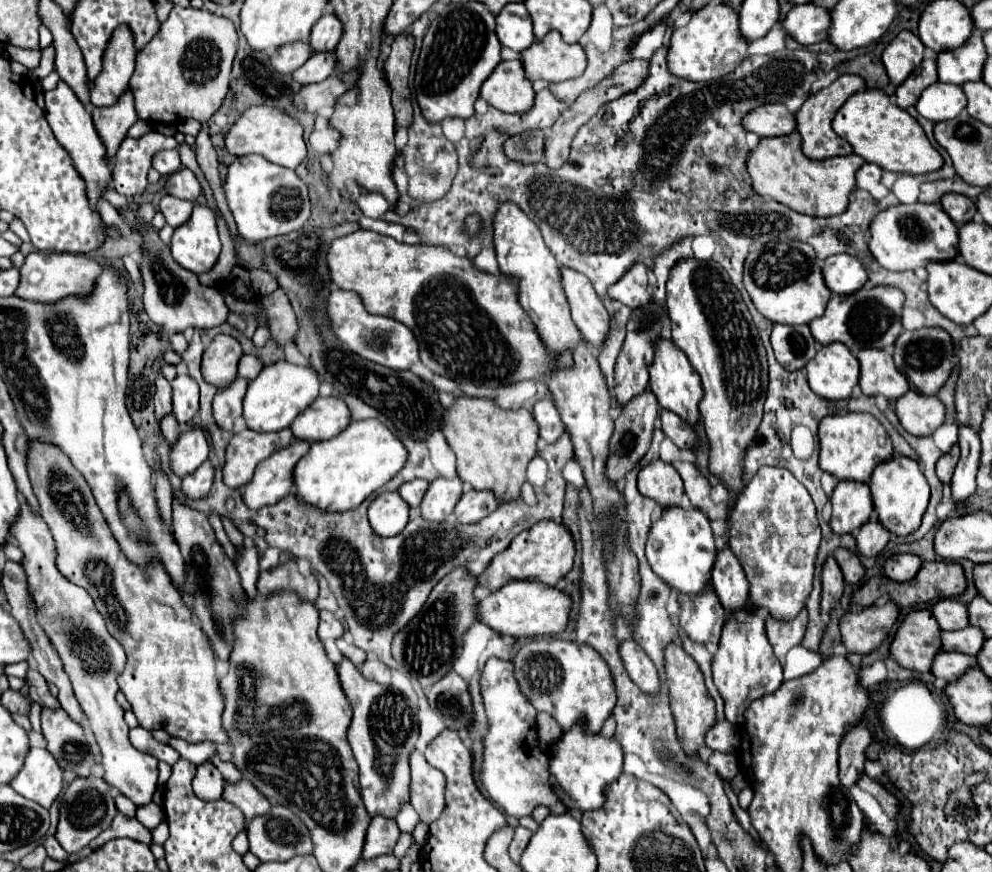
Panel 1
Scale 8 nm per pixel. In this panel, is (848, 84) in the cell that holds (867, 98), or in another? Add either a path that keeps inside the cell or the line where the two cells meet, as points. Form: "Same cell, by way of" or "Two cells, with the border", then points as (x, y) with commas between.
Two cells, with the border (853, 152), (853, 147), (850, 143), (832, 129), (832, 121), (836, 113), (844, 106), (844, 103), (854, 93), (865, 88)

